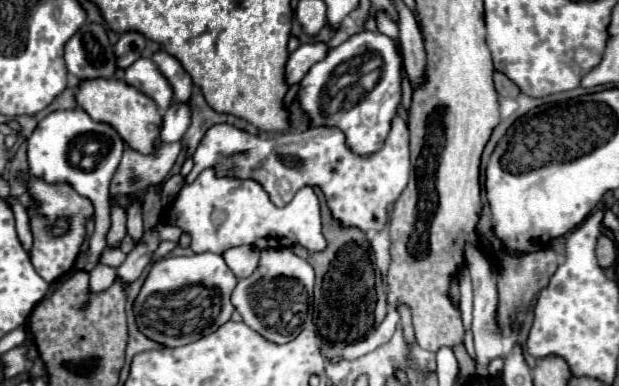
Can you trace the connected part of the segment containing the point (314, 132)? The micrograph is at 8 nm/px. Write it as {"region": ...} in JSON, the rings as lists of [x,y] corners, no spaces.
{"region":[[[395,117],[385,147],[371,157],[351,153],[345,145],[345,135],[335,127],[279,133],[277,137],[265,139],[263,135],[249,133],[237,125],[217,123],[201,139],[193,153],[193,161],[195,165],[185,177],[185,183],[195,181],[203,169],[215,169],[217,177],[253,179],[261,183],[277,207],[285,207],[305,185],[319,187],[327,199],[331,215],[343,227],[357,227],[365,231],[366,237],[369,231],[375,231],[389,221],[388,208],[407,187],[411,171],[409,131],[401,117]]]}

